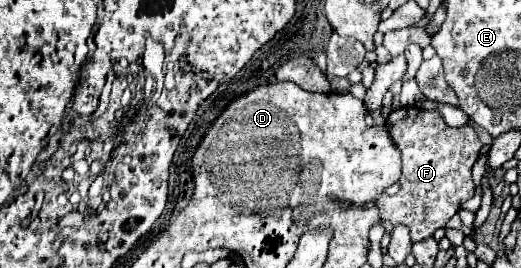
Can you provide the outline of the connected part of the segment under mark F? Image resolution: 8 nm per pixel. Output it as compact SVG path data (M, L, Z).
M416 106L390 112L386 128L402 154L402 178L398 194L384 194L378 198L376 204L380 208L380 216L390 224L406 224L410 228L412 242L430 238L436 228L446 226L446 222L458 212L460 204L468 202L476 194L472 164L478 160L482 142L470 124L452 128L446 126L438 112Z

